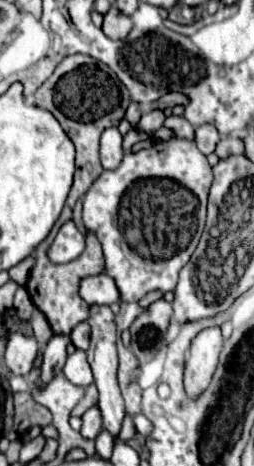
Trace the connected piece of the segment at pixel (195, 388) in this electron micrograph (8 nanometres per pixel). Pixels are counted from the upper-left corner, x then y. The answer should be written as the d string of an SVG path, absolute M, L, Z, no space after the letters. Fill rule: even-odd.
M219 327L205 329L193 339L183 381L189 399L197 399L209 387L219 363L221 349L223 349L223 337Z

